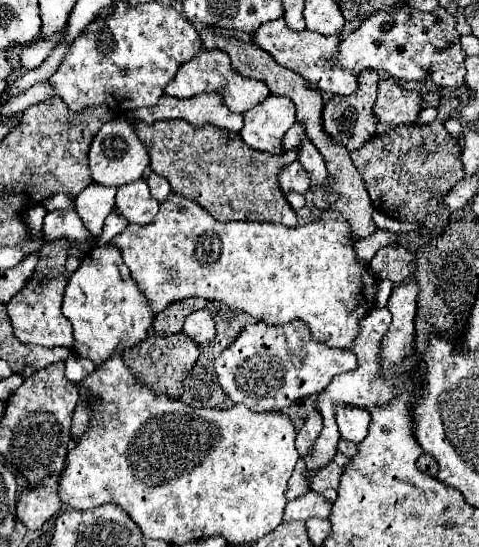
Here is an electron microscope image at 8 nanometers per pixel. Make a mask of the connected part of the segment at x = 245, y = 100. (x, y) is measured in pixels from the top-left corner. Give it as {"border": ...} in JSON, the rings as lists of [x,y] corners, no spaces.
{"border":[[[213,49],[213,51],[201,51],[199,55],[195,55],[189,63],[181,65],[175,79],[167,85],[165,93],[171,97],[195,97],[199,93],[207,93],[207,91],[217,91],[223,89],[225,95],[225,105],[233,111],[233,113],[245,113],[247,109],[255,107],[257,103],[261,103],[267,95],[269,95],[269,87],[263,81],[257,79],[247,79],[241,77],[237,71],[233,71],[229,55],[225,55],[225,51]]]}

